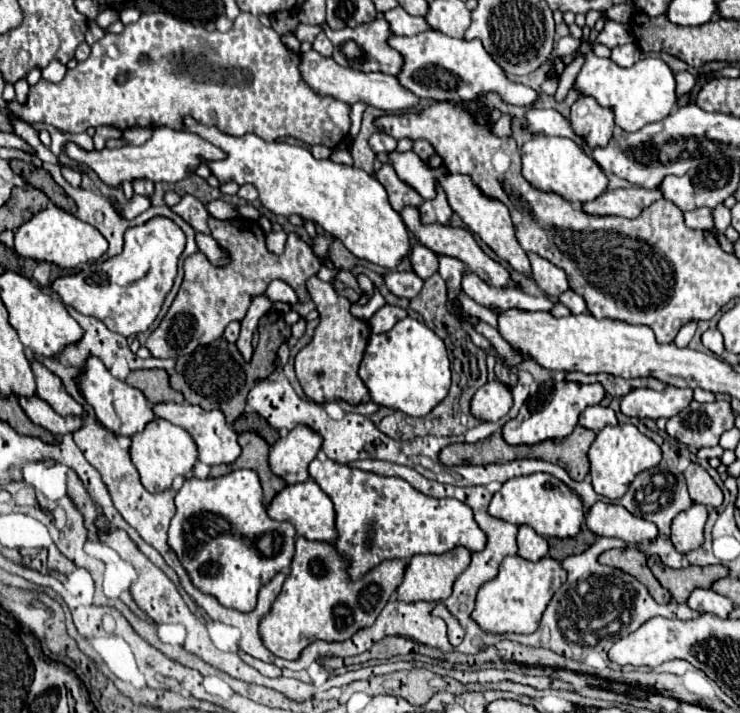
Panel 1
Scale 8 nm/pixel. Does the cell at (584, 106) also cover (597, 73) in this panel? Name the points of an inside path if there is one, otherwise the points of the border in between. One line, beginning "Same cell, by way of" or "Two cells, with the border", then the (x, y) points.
Two cells, with the border (580, 94), (590, 95), (592, 98), (596, 99), (596, 102), (599, 102), (600, 106), (612, 108), (614, 114), (614, 122), (617, 126), (617, 129)

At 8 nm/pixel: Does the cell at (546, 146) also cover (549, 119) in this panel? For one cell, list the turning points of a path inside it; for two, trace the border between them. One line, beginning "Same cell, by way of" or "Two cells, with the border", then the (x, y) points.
Two cells, with the border (534, 135), (543, 134), (548, 136), (566, 137), (575, 141), (575, 143), (577, 143), (579, 147), (582, 147), (586, 152), (589, 152)

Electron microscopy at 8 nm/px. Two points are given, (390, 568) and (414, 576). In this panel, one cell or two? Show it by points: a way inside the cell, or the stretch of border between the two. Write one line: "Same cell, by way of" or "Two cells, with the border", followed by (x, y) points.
Two cells, with the border (394, 597), (396, 594), (396, 590), (399, 588), (399, 585), (401, 585), (401, 583), (403, 582), (408, 562)

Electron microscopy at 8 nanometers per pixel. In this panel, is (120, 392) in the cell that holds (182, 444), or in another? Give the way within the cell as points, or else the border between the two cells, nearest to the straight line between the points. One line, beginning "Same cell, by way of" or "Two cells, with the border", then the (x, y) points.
Two cells, with the border (130, 438), (133, 438), (133, 435), (136, 435), (137, 433), (142, 433), (147, 428), (147, 425), (151, 423), (151, 421), (154, 421), (156, 418)

